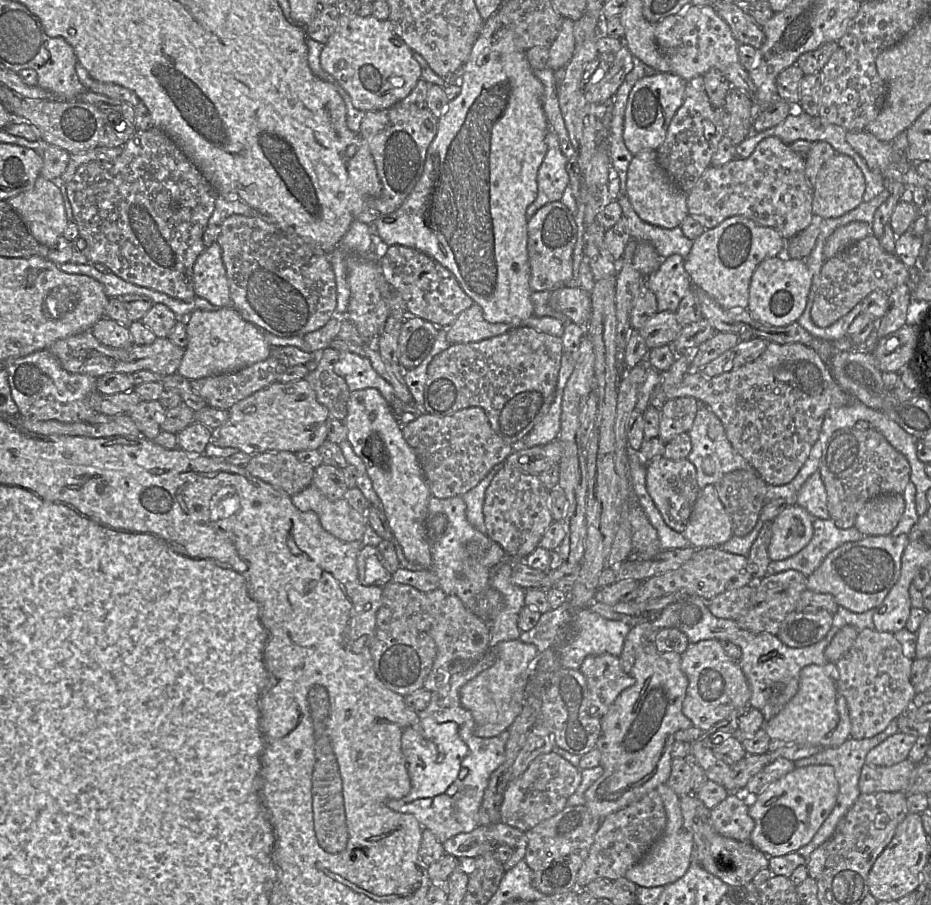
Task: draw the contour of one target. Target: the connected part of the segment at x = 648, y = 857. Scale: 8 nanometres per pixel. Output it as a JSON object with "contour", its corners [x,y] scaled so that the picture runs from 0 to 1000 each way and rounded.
{"contour":[[[716,865],[705,871],[708,876],[716,902],[716,910],[712,923],[701,933],[695,944],[671,966],[672,970],[690,980],[714,980],[736,967],[743,952],[745,935],[744,920],[735,912],[730,892],[730,881]]]}

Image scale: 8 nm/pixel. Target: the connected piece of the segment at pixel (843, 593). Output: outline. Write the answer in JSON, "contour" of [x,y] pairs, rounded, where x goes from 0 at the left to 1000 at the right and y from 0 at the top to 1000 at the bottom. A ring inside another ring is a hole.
{"contour":[[[975,590],[963,593],[930,592],[926,597],[908,600],[890,611],[881,625],[867,636],[867,651],[894,657],[902,671],[917,677],[939,674],[967,638],[969,613],[974,601]]]}

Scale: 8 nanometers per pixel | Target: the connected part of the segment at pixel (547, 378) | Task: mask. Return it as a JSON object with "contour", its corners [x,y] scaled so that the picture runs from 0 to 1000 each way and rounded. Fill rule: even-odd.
{"contour":[[[566,360],[509,379],[484,380],[468,392],[460,404],[455,430],[455,454],[481,460],[493,453],[515,450],[520,453],[531,477],[544,490],[557,492],[561,485],[589,456],[595,442],[605,392],[603,372]]]}

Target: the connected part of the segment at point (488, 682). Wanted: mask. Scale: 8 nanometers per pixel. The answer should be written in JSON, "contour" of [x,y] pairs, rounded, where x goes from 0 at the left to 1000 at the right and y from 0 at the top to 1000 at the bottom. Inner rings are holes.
{"contour":[[[559,706],[537,709],[530,720],[532,733],[499,755],[493,765],[496,780],[509,793],[509,811],[518,815],[530,815],[546,807],[560,788],[569,740],[579,725],[575,713]]]}

